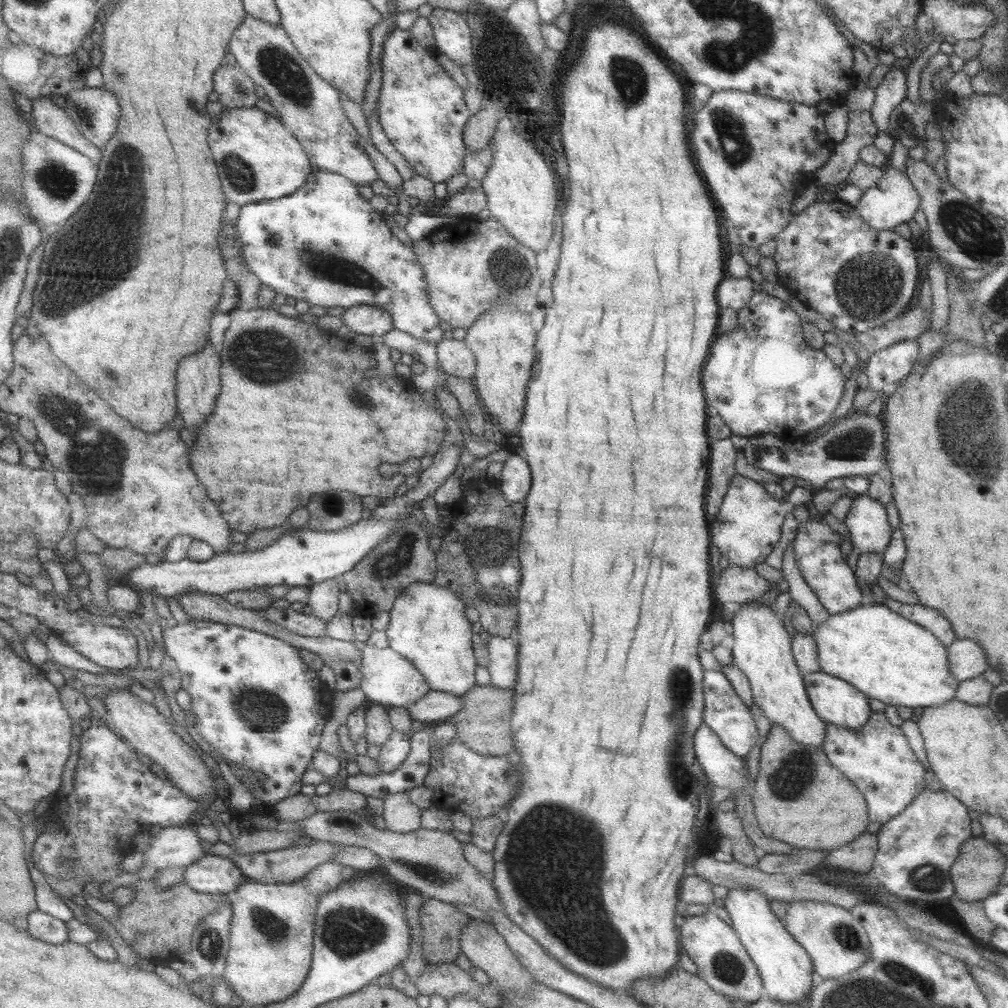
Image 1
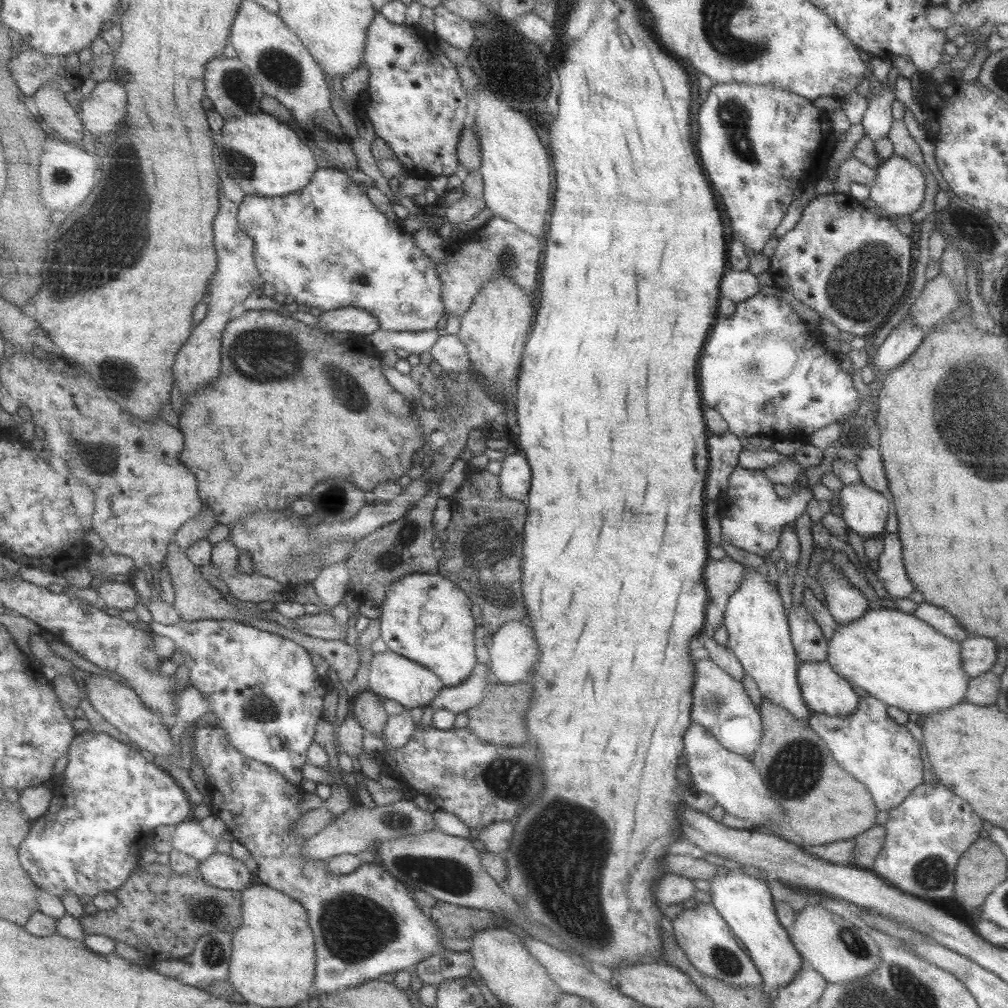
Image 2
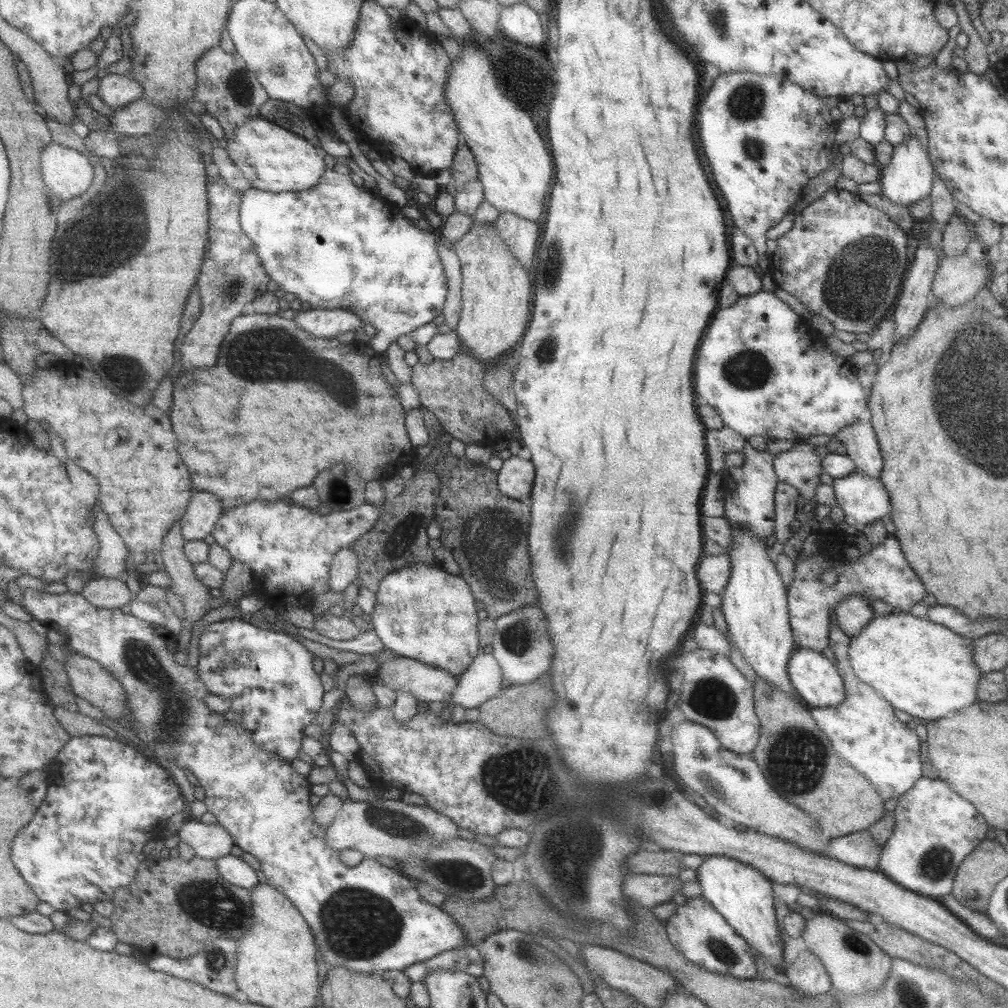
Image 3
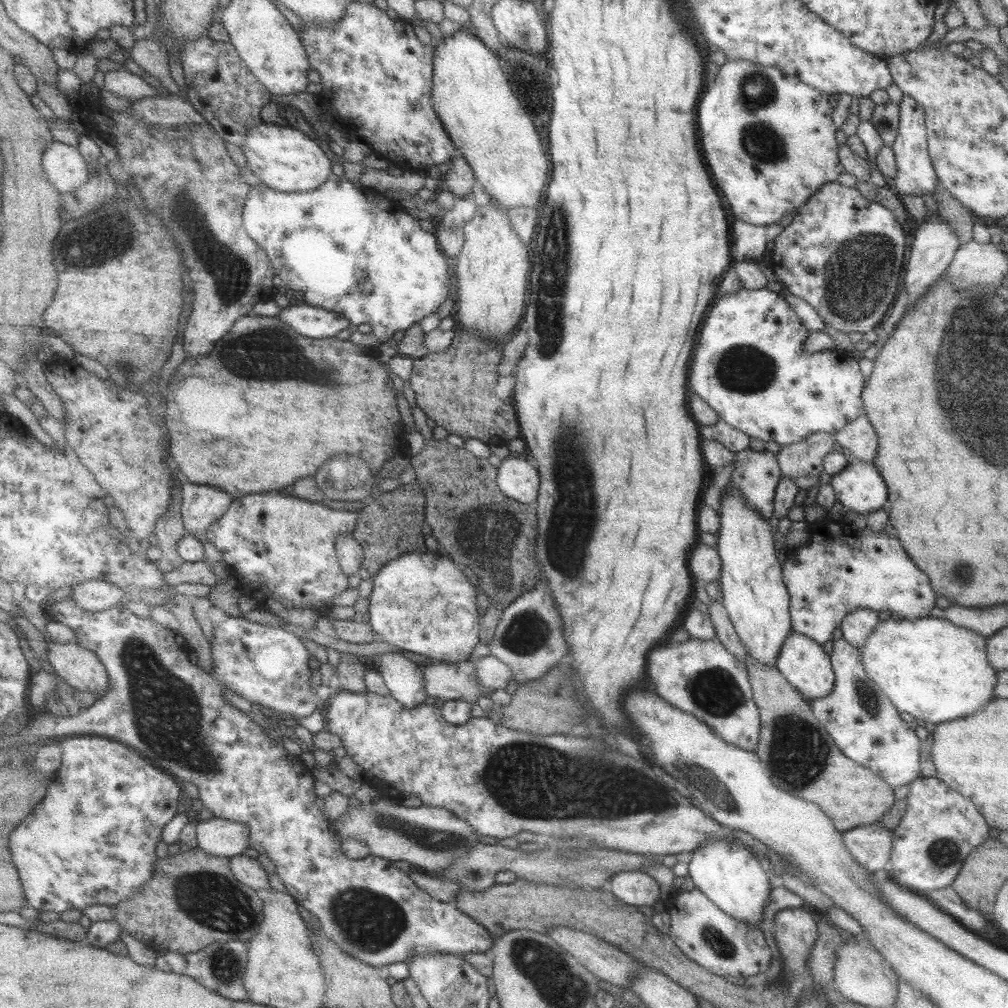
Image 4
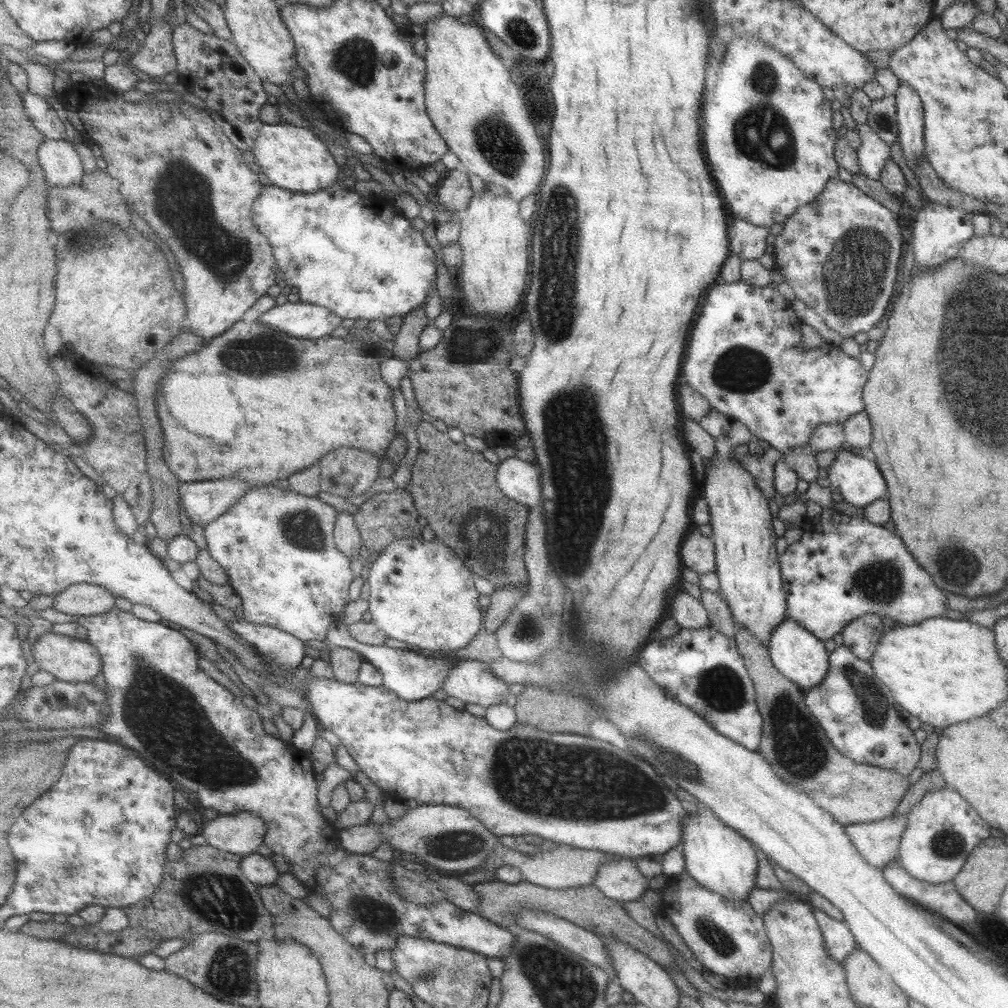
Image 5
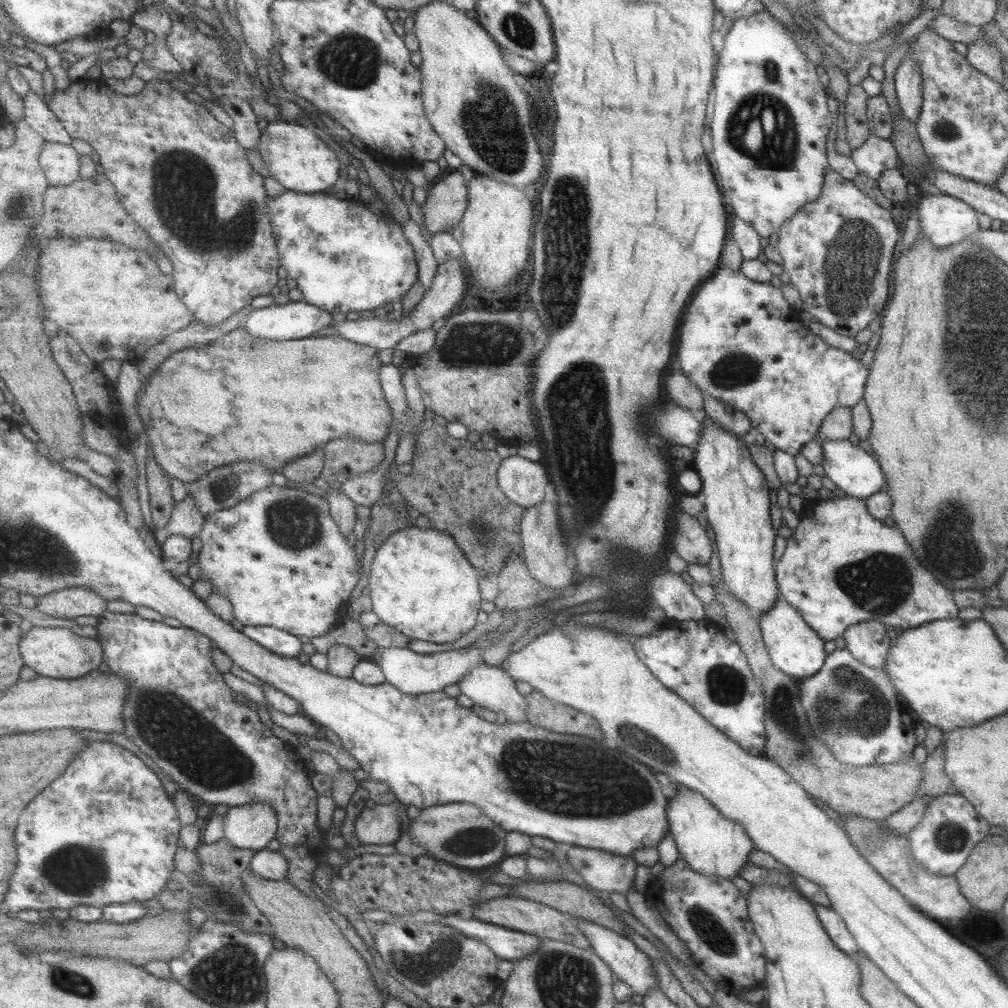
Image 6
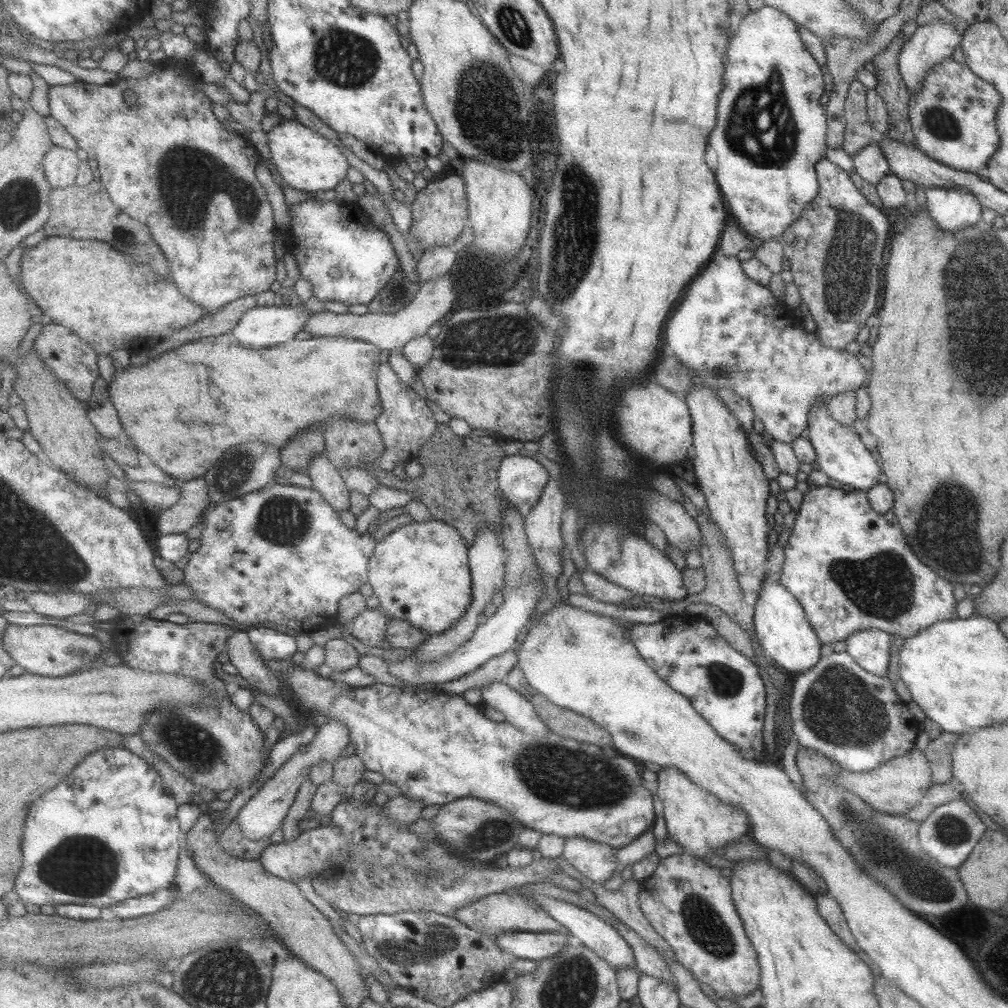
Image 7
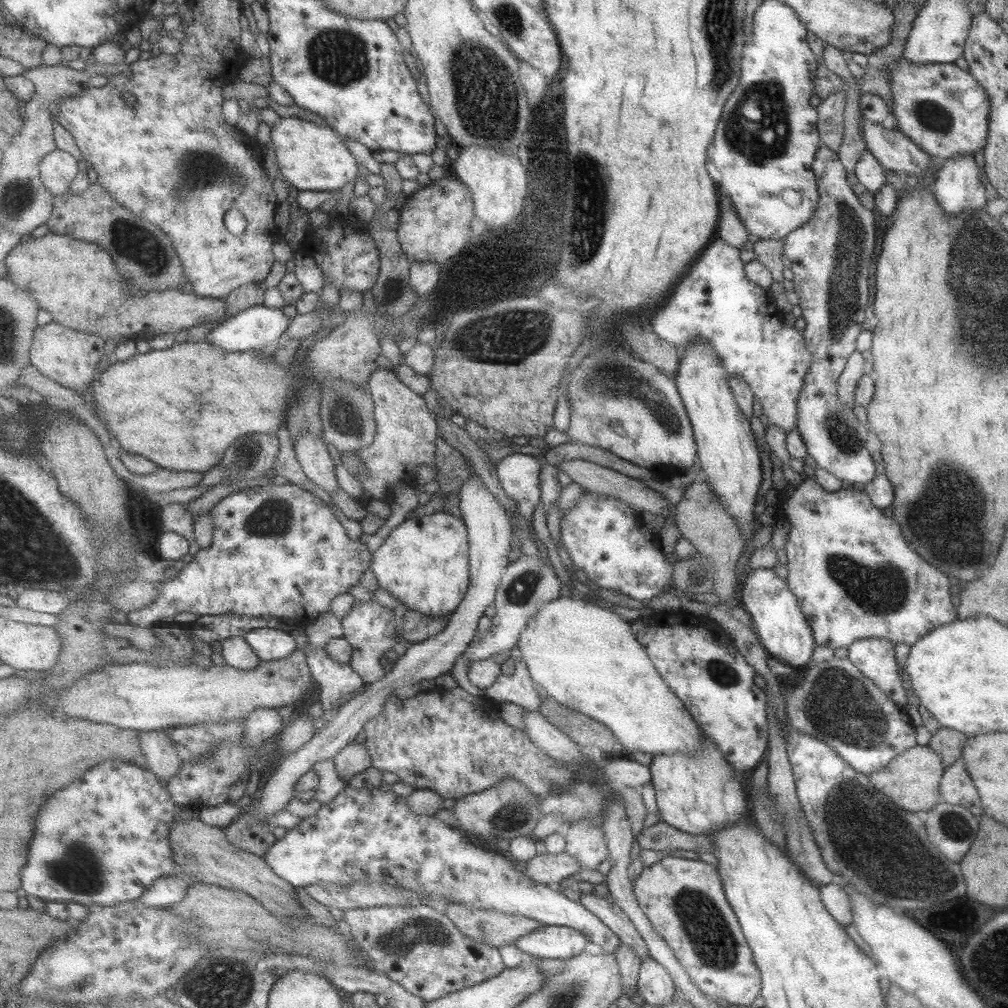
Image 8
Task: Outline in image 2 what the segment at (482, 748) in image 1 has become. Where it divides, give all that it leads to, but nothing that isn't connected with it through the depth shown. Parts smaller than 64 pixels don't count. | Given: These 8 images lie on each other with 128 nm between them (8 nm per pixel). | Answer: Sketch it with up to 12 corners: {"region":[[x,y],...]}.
{"region":[[531,682],[495,683],[469,727],[495,746],[531,740]]}

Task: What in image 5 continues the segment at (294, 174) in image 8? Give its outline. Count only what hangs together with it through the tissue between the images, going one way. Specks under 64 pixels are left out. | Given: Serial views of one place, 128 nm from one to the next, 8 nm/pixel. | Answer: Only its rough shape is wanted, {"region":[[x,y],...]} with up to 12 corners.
{"region":[[264,123],[251,152],[273,185],[314,193],[343,177],[327,143]]}

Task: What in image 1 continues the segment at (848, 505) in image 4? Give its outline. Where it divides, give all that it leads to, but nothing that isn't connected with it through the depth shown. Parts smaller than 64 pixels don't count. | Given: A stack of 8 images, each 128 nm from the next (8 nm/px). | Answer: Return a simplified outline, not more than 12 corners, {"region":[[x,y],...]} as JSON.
{"region":[[851,496],[842,522],[861,554],[882,556],[891,538],[885,507]]}

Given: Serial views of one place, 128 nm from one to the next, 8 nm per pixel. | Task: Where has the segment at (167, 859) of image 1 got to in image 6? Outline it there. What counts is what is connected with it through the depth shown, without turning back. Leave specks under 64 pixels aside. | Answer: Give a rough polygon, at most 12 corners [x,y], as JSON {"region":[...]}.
{"region":[[274,804],[229,810],[223,838],[259,852],[279,830]]}

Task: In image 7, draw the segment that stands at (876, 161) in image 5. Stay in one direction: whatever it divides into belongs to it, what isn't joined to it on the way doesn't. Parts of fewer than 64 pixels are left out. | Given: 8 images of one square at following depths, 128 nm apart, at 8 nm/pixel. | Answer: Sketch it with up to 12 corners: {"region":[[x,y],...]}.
{"region":[[875,140],[852,158],[855,174],[876,185],[891,174]]}

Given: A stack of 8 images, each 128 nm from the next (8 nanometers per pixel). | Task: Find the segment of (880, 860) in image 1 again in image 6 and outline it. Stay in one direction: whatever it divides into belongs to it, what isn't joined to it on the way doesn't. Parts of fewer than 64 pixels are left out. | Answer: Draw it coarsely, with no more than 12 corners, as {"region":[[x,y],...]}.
{"region":[[941,794],[905,837],[916,863],[954,875],[989,834],[971,803]]}

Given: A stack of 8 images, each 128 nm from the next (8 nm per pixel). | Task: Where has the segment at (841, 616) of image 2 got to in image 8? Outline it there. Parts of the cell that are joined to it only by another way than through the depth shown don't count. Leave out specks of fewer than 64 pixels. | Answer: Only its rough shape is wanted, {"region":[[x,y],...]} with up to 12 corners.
{"region":[[860,638],[846,656],[895,704],[907,702],[894,644]]}

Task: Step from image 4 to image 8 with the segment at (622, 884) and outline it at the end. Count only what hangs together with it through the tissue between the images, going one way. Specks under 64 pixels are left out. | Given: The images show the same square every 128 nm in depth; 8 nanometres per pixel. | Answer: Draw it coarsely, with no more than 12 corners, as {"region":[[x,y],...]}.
{"region":[[591,820],[565,829],[567,852],[583,869],[607,858],[606,840]]}

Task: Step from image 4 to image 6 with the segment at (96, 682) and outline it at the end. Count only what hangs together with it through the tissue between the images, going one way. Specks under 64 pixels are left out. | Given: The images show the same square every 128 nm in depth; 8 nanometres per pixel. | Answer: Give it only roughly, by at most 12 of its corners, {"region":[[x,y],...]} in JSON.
{"region":[[67,627],[21,634],[26,666],[51,678],[85,677],[106,660],[99,638]]}

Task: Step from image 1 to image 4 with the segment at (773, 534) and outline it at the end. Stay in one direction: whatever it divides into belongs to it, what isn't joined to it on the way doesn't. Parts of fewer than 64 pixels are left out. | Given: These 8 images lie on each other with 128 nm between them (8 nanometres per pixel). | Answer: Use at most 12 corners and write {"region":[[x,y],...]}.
{"region":[[734,453],[731,489],[765,519],[781,476],[776,454]]}

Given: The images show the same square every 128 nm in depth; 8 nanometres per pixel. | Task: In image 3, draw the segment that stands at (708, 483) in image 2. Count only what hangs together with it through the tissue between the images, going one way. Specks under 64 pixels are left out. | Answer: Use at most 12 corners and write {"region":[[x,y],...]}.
{"region":[[725,426],[704,430],[711,473],[723,473],[722,456],[741,452],[745,438]]}

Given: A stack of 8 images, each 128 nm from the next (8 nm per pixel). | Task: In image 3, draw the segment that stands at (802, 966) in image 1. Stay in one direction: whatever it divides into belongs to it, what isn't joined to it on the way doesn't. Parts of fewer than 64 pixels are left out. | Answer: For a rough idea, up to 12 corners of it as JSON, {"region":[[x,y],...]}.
{"region":[[707,855],[701,896],[776,971],[785,969],[772,882]]}

